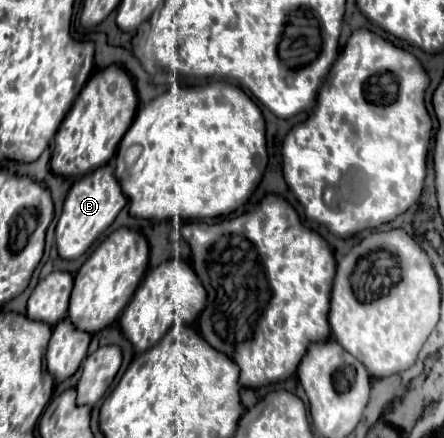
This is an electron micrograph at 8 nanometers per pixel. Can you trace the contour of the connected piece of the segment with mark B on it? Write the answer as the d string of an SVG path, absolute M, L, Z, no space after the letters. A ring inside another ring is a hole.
M113 164L99 166L97 170L75 180L67 192L67 198L63 202L63 212L59 216L57 230L55 230L55 244L57 244L59 256L73 260L85 254L87 248L99 238L99 234L115 220L115 216L125 206L125 202L127 198L121 194L121 186L115 180Z

